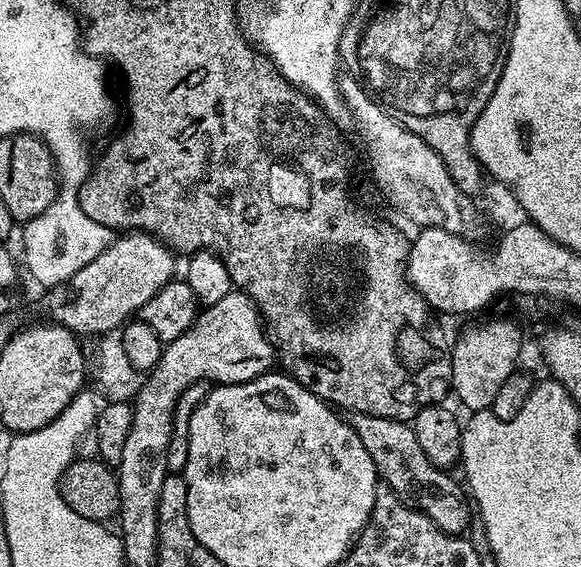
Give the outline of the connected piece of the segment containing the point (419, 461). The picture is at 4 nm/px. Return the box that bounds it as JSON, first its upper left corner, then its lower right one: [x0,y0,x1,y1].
[350,412,474,533]

